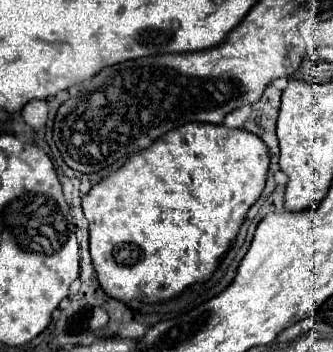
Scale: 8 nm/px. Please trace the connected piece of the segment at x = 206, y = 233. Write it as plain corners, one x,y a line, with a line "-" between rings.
184,123
182,127
172,129
164,137
156,139
148,149
142,149
140,153
132,155
118,171
104,177
100,183
96,183
82,197
82,209
84,209
84,217
88,221
88,231
90,231
90,255
92,255
92,263
94,263
100,287
110,297
120,299
120,301
138,299
138,301
144,301
144,303
158,303
158,301
166,301
166,299
172,299
172,297
180,295
192,283
208,281
212,277
216,265
220,263
220,257
234,243
234,239
238,235
238,229
244,223
244,217
246,217
248,209
262,195
262,189
266,185
268,165
270,165
268,147
264,145
264,141
260,137
252,135
246,129
228,129
224,125
214,125
214,123

